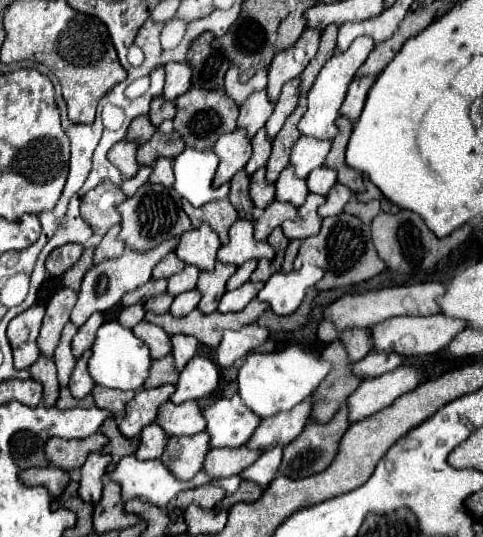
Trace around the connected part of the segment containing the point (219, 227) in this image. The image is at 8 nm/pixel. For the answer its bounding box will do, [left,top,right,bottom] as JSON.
[183,198,237,244]

